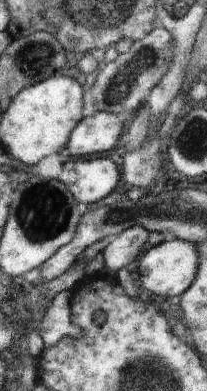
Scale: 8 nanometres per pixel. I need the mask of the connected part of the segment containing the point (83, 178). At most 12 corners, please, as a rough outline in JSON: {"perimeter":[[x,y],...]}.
{"perimeter":[[110,158],[66,160],[58,180],[85,206],[120,178]]}

